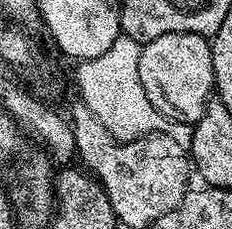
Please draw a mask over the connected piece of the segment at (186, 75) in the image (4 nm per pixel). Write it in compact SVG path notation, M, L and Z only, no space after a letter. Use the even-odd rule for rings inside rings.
M173 32L157 36L157 40L143 46L139 67L141 88L145 88L145 96L149 96L149 104L153 104L156 115L188 124L201 120L215 90L211 43L204 35Z

